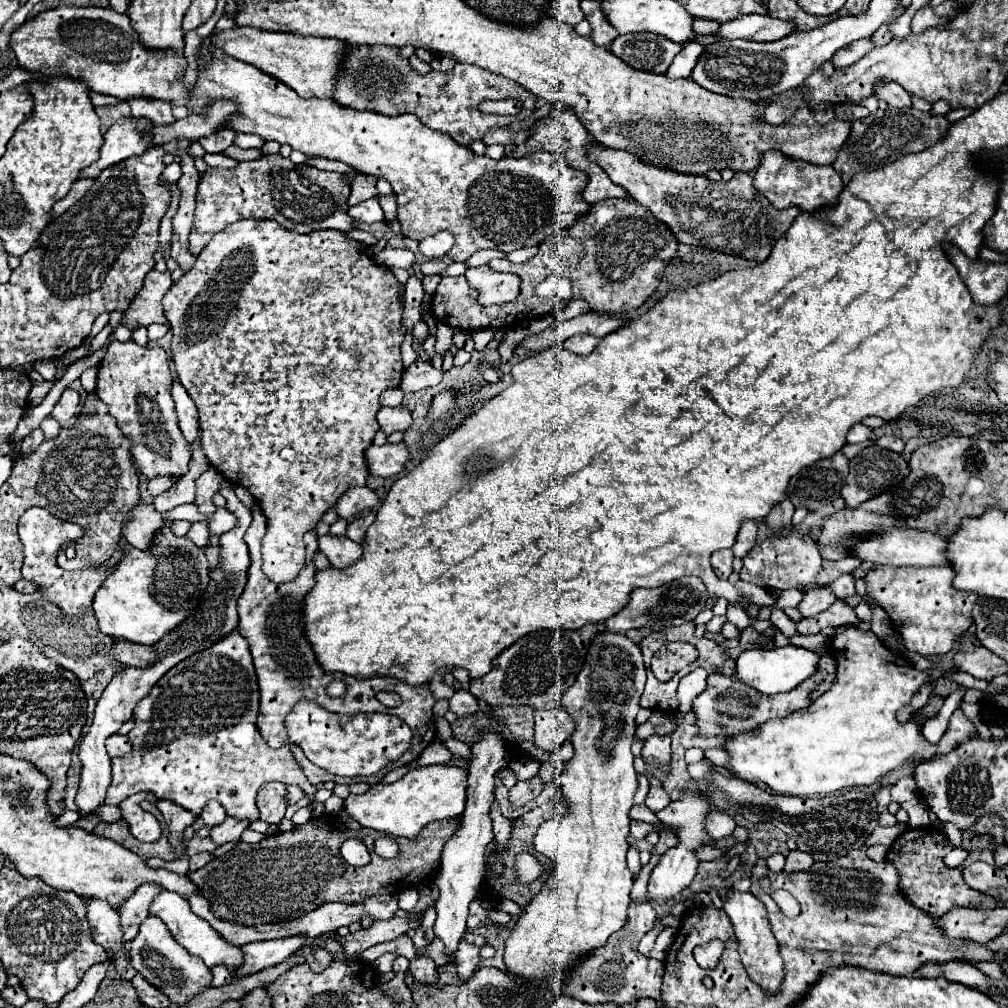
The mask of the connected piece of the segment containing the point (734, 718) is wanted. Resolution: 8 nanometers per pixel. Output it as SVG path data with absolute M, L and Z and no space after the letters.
M711 673L707 676L707 690L693 700L693 710L697 714L699 734L701 736L717 736L717 734L737 736L741 732L749 732L749 730L759 728L767 720L783 718L783 716L791 714L793 710L807 708L811 704L811 692L815 692L821 682L823 682L821 676L813 676L791 692L767 696L767 694L759 694L751 686L743 686L743 682L739 682L737 678L733 680L729 676Z

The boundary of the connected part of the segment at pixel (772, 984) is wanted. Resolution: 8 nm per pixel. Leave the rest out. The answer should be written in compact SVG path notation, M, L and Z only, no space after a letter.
M731 890L729 898L725 900L725 914L731 920L735 938L739 942L739 956L741 962L747 970L747 976L761 986L767 994L777 994L781 990L781 982L783 982L783 958L779 956L779 944L769 928L769 920L767 920L767 910L763 906L763 902L759 902L751 892L737 892Z

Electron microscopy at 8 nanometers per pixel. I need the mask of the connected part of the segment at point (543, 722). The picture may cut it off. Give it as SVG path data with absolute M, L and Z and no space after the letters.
M535 710L535 746L555 752L575 730L575 722L563 710Z

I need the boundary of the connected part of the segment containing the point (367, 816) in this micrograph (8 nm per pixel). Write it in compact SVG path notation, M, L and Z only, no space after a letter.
M445 764L413 768L393 784L375 784L367 794L361 796L351 794L345 800L345 810L365 828L373 828L395 838L413 838L429 822L453 820L463 814L467 796L467 774L467 768Z

